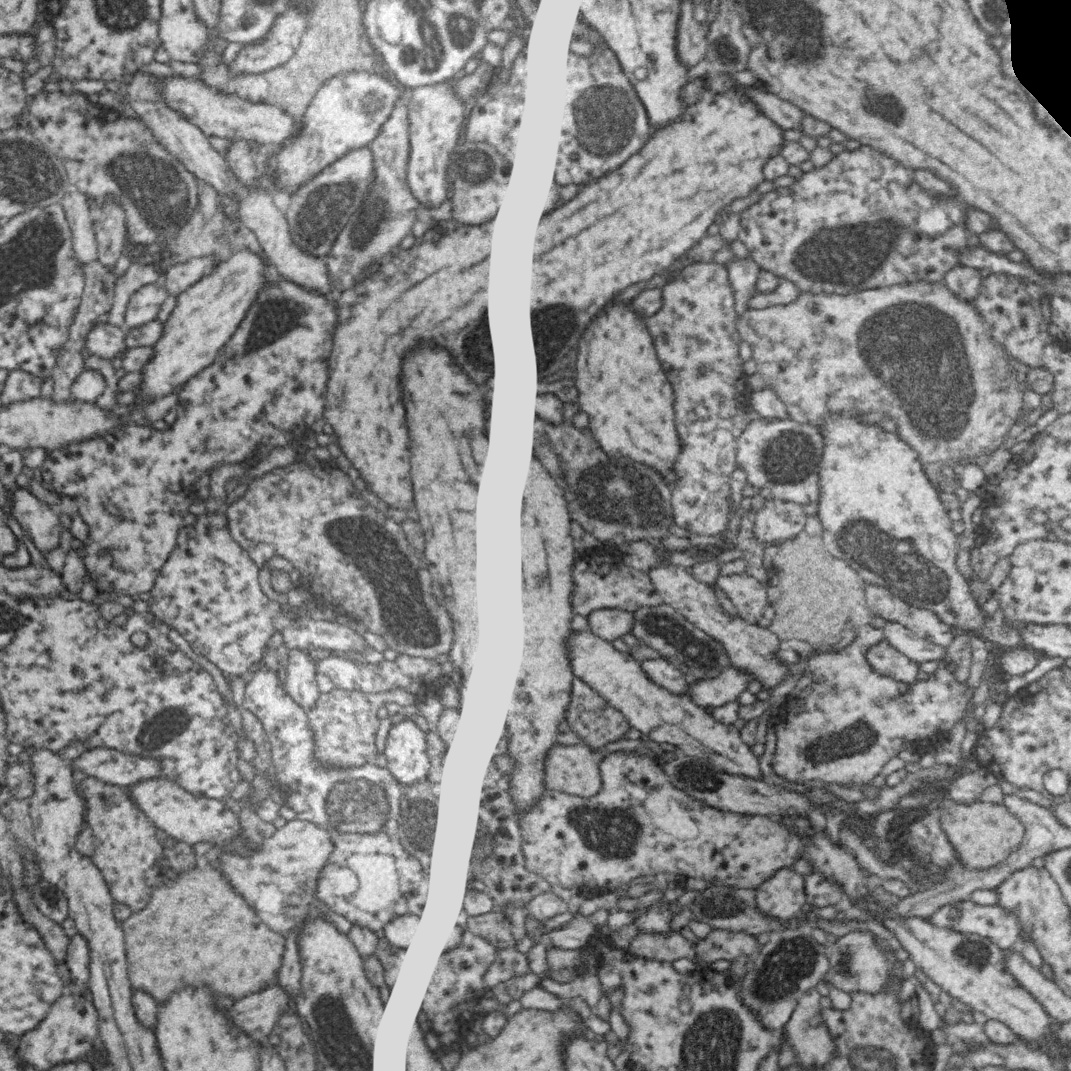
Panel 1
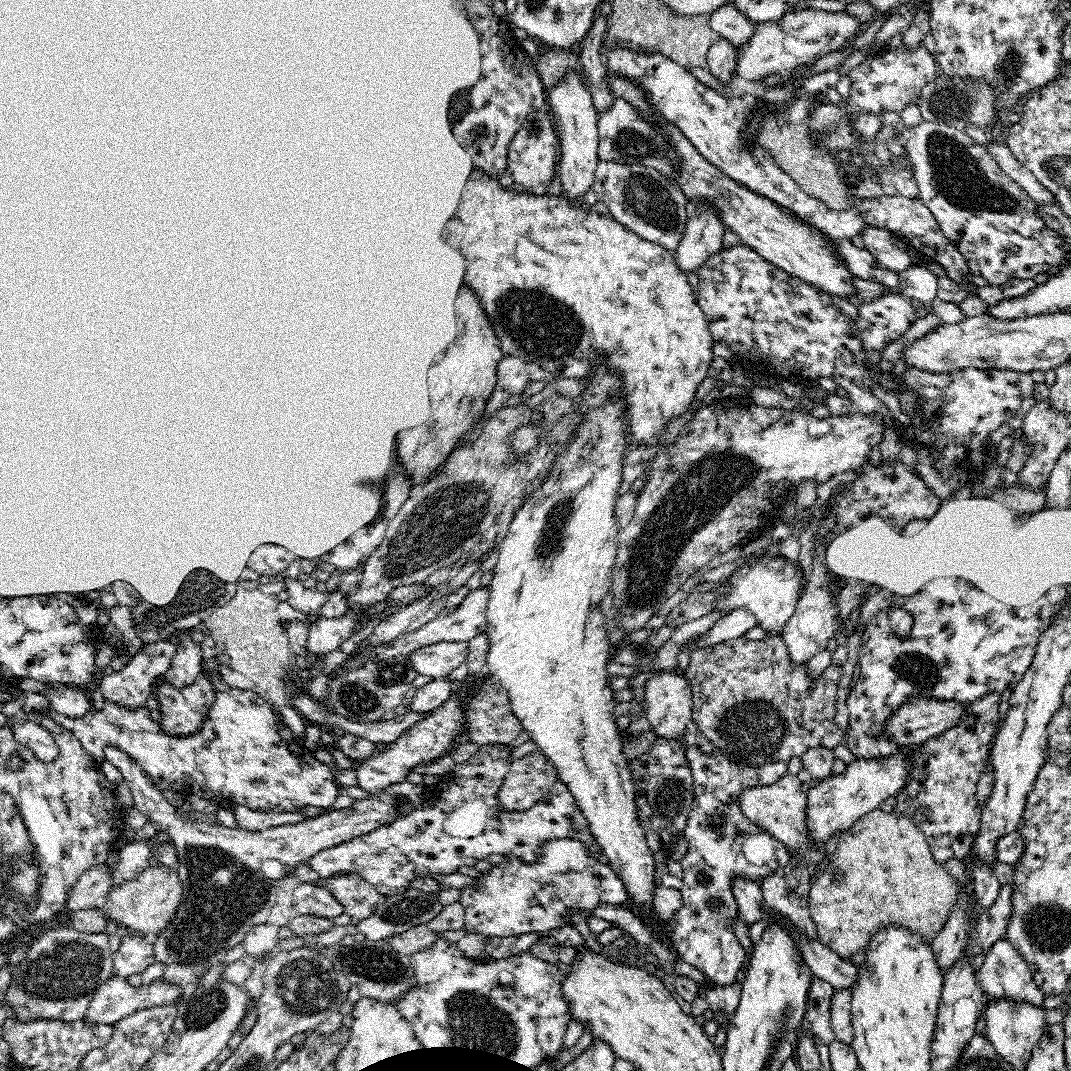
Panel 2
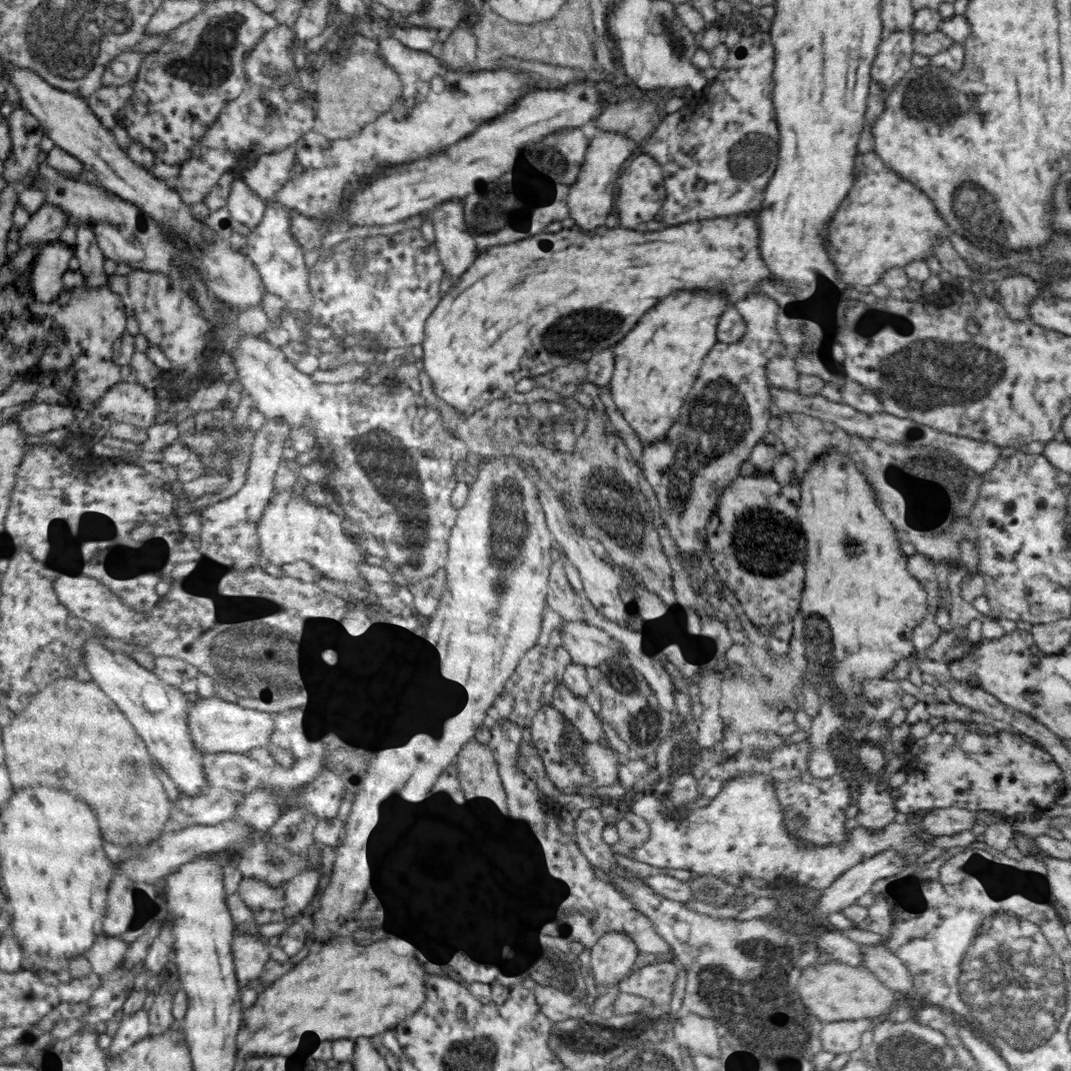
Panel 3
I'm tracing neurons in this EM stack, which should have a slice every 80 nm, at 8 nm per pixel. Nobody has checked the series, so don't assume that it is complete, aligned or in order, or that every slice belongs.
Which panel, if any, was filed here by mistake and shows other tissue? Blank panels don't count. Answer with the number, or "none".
none

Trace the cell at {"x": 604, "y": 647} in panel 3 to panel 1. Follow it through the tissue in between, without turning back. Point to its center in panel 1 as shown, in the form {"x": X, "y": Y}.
{"x": 610, "y": 625}

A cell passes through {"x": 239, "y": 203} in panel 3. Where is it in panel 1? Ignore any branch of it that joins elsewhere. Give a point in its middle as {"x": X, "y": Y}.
{"x": 105, "y": 339}

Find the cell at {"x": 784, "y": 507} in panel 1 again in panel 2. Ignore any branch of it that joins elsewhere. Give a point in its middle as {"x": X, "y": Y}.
{"x": 301, "y": 598}

